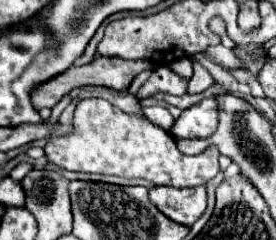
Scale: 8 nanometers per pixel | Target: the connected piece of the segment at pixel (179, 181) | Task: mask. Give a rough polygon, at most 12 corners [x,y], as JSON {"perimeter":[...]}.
{"perimeter":[[102,98],[78,100],[60,168],[176,188],[214,178],[218,148],[196,156],[172,134]]}

